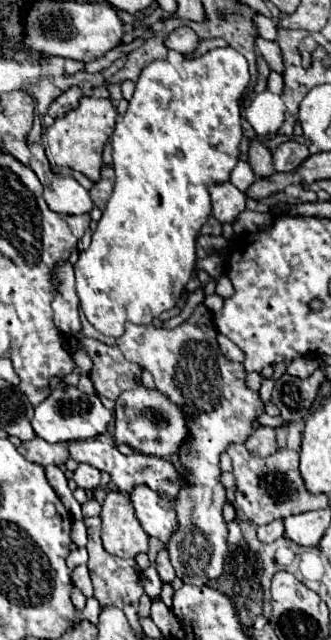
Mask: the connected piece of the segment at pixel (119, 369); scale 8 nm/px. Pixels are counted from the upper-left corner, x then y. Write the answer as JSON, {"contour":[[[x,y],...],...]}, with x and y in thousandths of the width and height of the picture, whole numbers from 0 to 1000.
{"contour":[[[251,527],[251,545],[281,564],[275,595],[293,617],[323,623],[353,623],[378,608],[408,608],[426,592],[426,573],[372,558],[353,539],[329,542],[293,530]]]}

